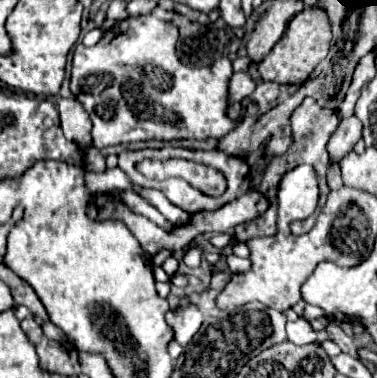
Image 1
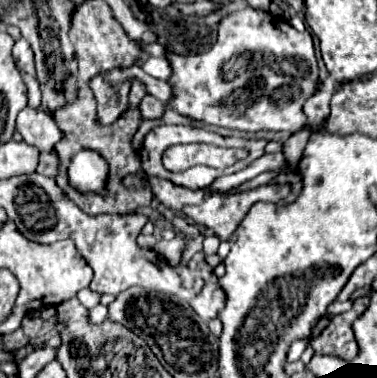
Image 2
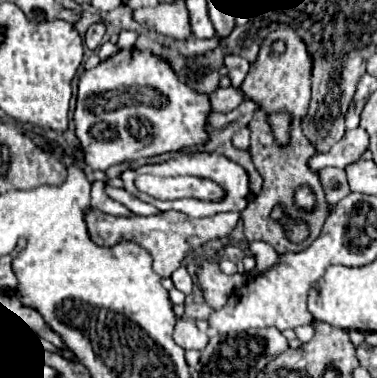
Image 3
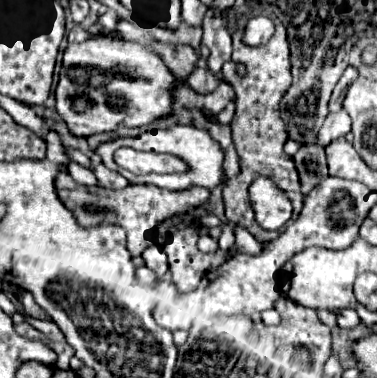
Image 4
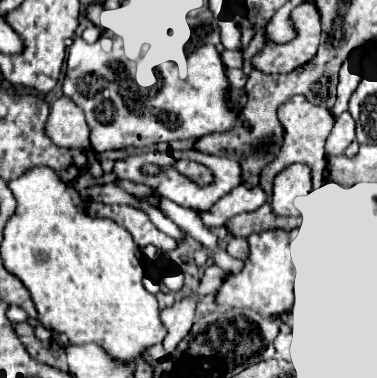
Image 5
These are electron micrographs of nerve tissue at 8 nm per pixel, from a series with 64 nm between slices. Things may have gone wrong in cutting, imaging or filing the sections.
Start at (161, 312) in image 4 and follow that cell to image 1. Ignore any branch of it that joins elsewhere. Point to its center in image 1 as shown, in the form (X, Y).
(186, 320)

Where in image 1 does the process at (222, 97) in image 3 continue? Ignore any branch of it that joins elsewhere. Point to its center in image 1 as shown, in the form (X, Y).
(241, 85)

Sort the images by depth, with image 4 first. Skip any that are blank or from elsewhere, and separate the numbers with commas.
4, 3, 2, 1, 5

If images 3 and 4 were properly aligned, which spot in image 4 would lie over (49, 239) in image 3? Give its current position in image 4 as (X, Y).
(26, 211)

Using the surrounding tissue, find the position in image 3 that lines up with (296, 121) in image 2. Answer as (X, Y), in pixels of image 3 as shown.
(97, 163)

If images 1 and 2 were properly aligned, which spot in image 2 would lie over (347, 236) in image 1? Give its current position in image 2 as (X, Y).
(41, 217)

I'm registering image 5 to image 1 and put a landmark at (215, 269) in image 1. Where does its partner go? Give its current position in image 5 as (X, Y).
(205, 267)

